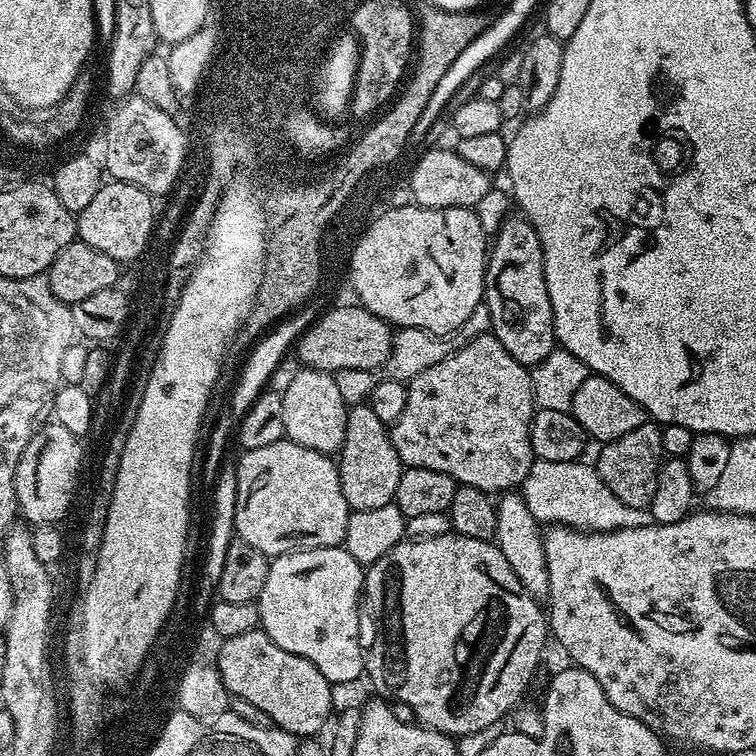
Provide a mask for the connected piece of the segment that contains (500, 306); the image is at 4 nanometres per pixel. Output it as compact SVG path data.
M515 214L496 232L496 241L491 241L490 251L484 265L484 298L483 307L488 309L492 323L491 335L506 346L510 358L519 364L535 366L557 348L556 331L554 330L554 310L550 306L550 294L546 290L546 270L544 269L544 251L542 242L538 242L538 234L531 222L523 215Z

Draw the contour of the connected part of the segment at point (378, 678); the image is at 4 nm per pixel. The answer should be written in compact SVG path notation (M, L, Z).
M451 531L442 534L438 538L426 538L425 540L400 541L394 550L386 550L378 562L367 565L364 573L364 586L362 596L365 601L372 603L372 616L376 619L377 636L373 638L372 645L369 643L366 648L366 676L372 679L372 684L385 697L393 696L401 700L419 723L425 728L436 728L439 732L453 738L460 736L472 736L475 732L484 732L492 728L504 715L511 713L521 703L524 691L532 684L532 678L536 674L536 667L544 656L544 643L550 640L550 624L546 619L546 612L540 609L541 601L531 596L518 582L518 574L510 570L510 562L506 562L502 550L496 547L491 540L479 540L478 538L466 538Z

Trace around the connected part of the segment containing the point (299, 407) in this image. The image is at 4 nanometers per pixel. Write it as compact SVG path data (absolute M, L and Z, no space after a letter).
M301 367L292 376L292 381L282 388L282 422L284 435L295 444L318 450L325 454L339 453L346 434L349 405L338 394L335 375Z

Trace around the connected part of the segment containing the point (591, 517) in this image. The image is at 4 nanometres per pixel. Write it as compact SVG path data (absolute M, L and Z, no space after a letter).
M533 459L530 474L526 474L522 485L522 495L536 520L552 520L548 522L589 532L613 532L615 528L633 528L653 523L648 508L635 508L618 502L618 498L610 494L606 482L602 482L595 467L591 463L584 463L580 460L546 462Z

